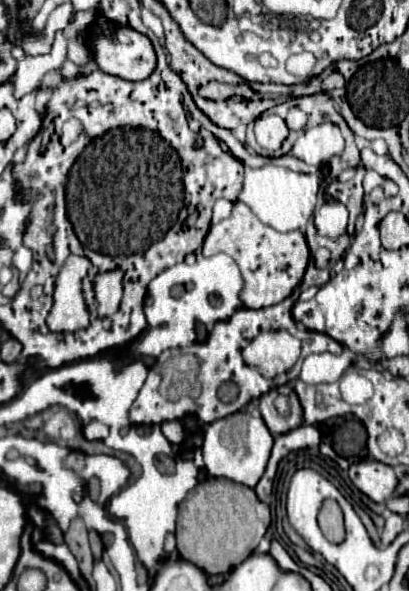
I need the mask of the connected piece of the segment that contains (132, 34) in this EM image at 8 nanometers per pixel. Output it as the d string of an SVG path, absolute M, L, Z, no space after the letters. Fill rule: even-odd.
M100 19L94 27L92 51L94 51L94 61L98 63L98 67L104 73L122 77L126 81L142 81L156 67L156 53L146 35L142 35L130 27L112 27L112 23L108 23L106 19Z

